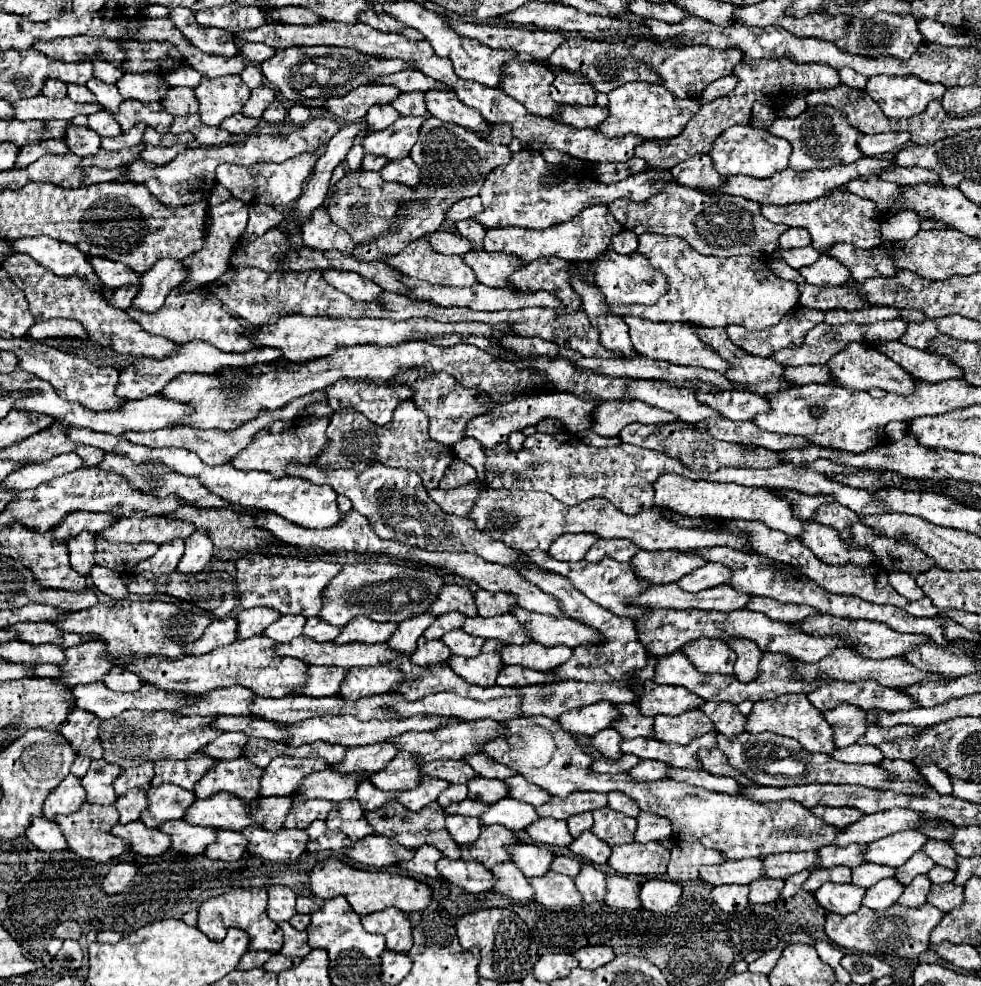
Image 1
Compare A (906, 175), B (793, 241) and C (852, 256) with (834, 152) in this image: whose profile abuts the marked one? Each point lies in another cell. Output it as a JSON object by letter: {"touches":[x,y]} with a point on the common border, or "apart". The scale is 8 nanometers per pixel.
{"A":"apart","B":"apart","C":"apart"}

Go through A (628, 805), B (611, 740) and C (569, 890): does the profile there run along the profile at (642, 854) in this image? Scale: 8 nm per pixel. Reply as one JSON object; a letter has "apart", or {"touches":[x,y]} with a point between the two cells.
{"A":"apart","B":"apart","C":"apart"}

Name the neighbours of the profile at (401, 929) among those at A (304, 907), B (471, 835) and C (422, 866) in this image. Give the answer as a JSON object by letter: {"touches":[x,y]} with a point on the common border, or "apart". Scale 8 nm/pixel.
{"A":"apart","B":"apart","C":"apart"}

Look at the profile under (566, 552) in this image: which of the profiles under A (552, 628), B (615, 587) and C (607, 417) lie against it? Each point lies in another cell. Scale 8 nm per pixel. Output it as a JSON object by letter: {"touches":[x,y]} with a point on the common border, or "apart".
{"A":"apart","B":{"touches":[562,560]},"C":"apart"}

